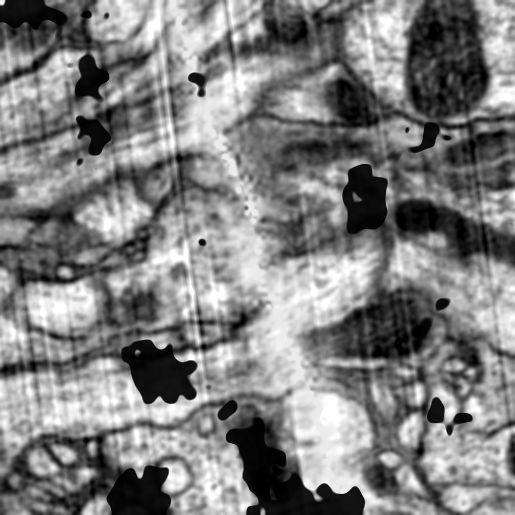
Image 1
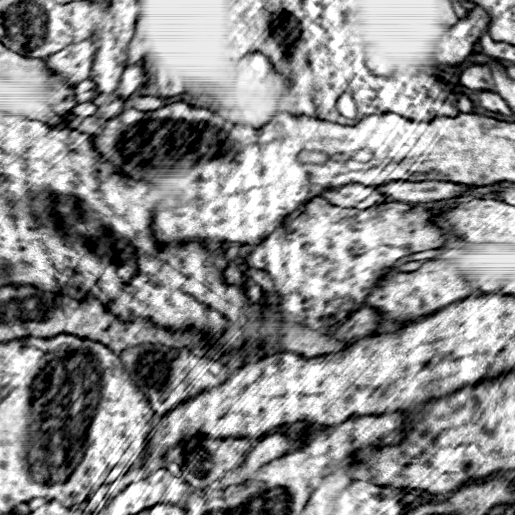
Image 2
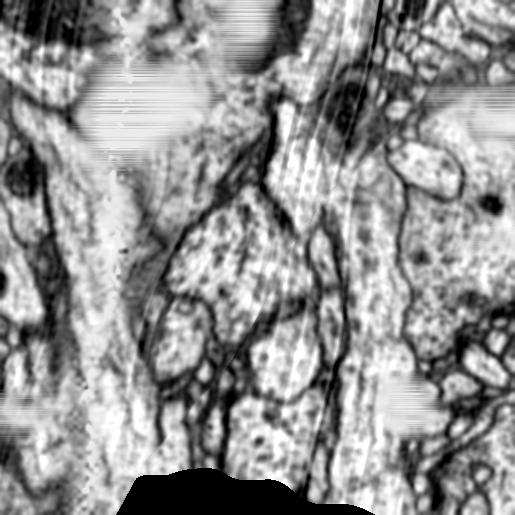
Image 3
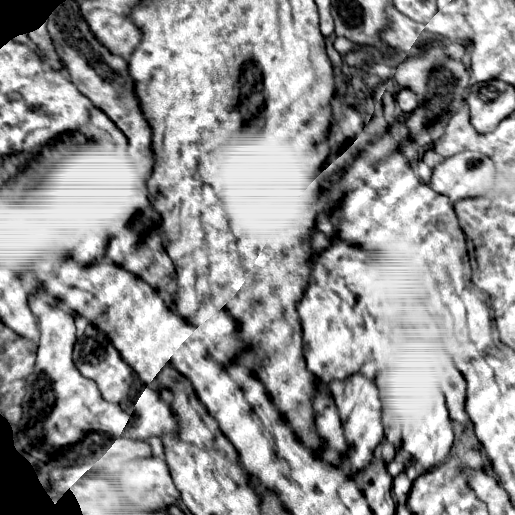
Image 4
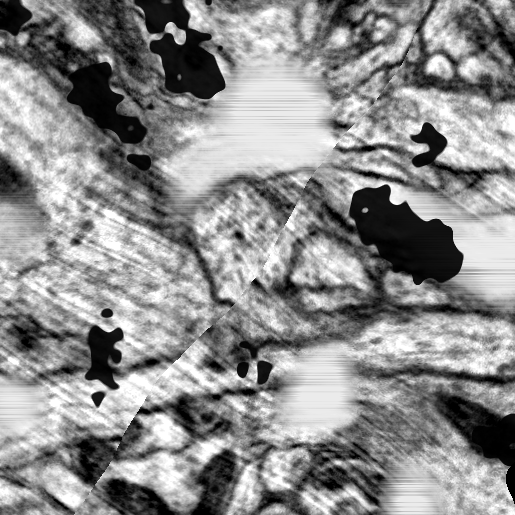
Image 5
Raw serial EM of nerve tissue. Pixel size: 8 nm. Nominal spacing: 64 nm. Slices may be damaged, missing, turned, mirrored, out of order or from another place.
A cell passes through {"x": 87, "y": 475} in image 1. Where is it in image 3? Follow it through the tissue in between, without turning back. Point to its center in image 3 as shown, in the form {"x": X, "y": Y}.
{"x": 456, "y": 385}

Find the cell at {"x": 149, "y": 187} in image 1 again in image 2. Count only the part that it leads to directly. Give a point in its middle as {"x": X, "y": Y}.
{"x": 361, "y": 325}

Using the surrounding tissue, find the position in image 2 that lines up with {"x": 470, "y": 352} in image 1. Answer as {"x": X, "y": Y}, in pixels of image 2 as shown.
{"x": 65, "y": 121}

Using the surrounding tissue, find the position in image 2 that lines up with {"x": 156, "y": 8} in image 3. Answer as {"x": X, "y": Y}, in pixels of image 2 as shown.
{"x": 88, "y": 325}

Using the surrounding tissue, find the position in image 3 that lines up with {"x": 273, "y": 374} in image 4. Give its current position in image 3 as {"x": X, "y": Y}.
{"x": 136, "y": 271}

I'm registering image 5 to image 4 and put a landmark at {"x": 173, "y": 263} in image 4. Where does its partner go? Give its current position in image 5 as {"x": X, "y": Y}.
{"x": 82, "y": 335}

